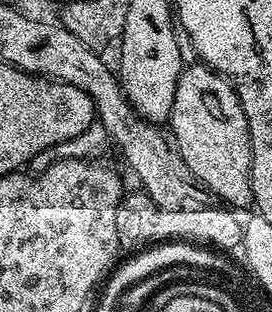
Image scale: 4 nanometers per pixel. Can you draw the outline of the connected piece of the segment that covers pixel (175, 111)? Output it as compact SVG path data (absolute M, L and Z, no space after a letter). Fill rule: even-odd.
M202 63L188 65L177 79L177 95L169 118L170 136L181 159L224 206L243 211L255 200L251 186L249 123L231 82Z

